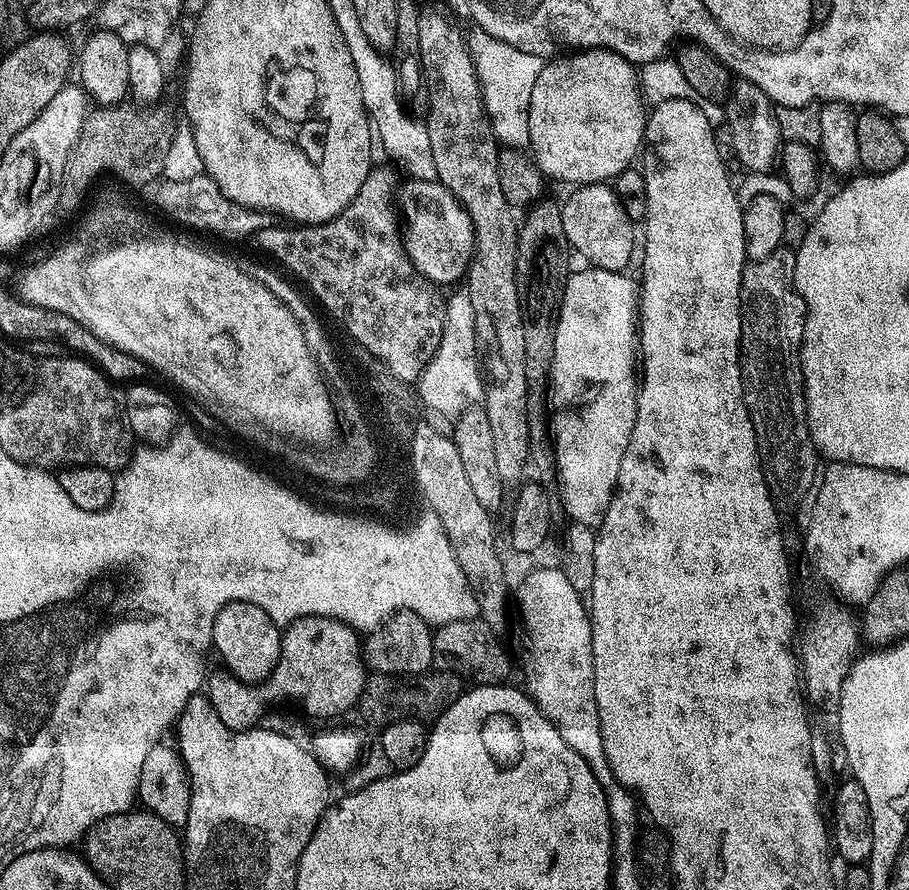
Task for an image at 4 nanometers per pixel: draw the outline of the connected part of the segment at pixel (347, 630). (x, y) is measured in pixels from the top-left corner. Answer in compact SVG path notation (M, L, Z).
M301 616L283 629L280 657L267 680L249 682L227 670L219 671L207 677L206 695L214 710L218 710L218 718L239 732L257 727L264 711L283 700L297 704L306 715L320 720L340 716L351 708L353 711L359 705L366 679L361 637L349 624L328 616Z

